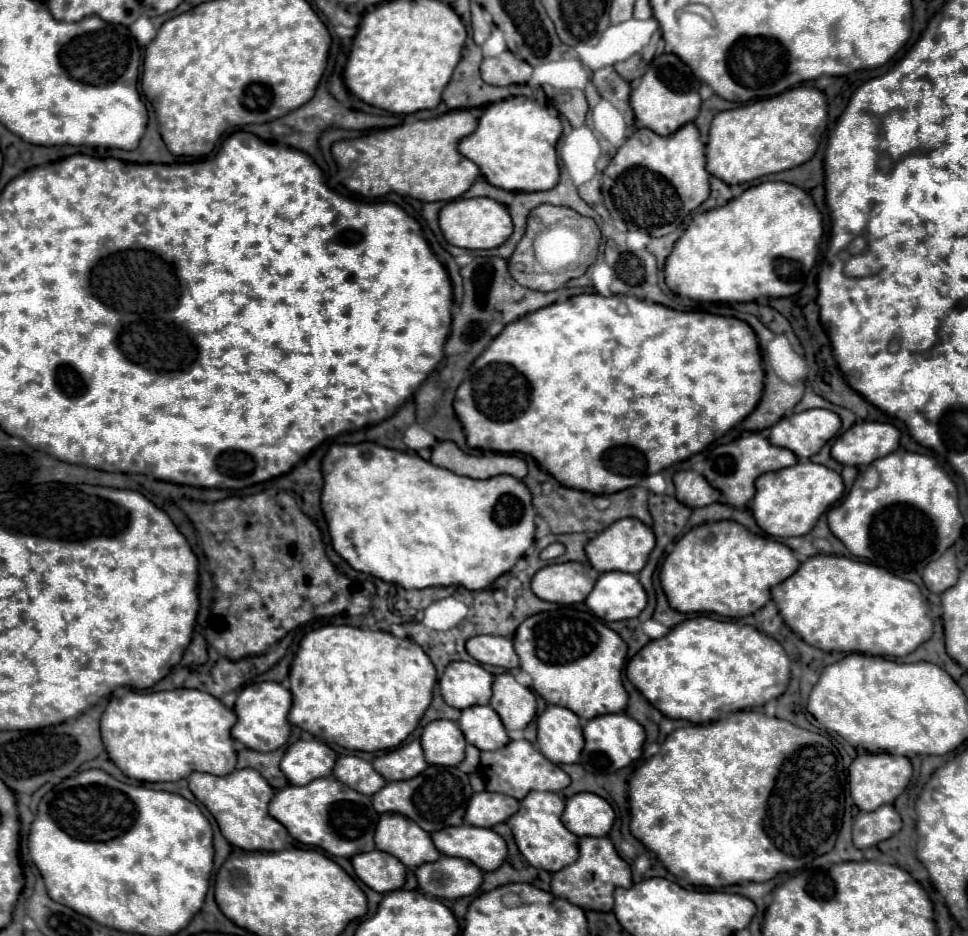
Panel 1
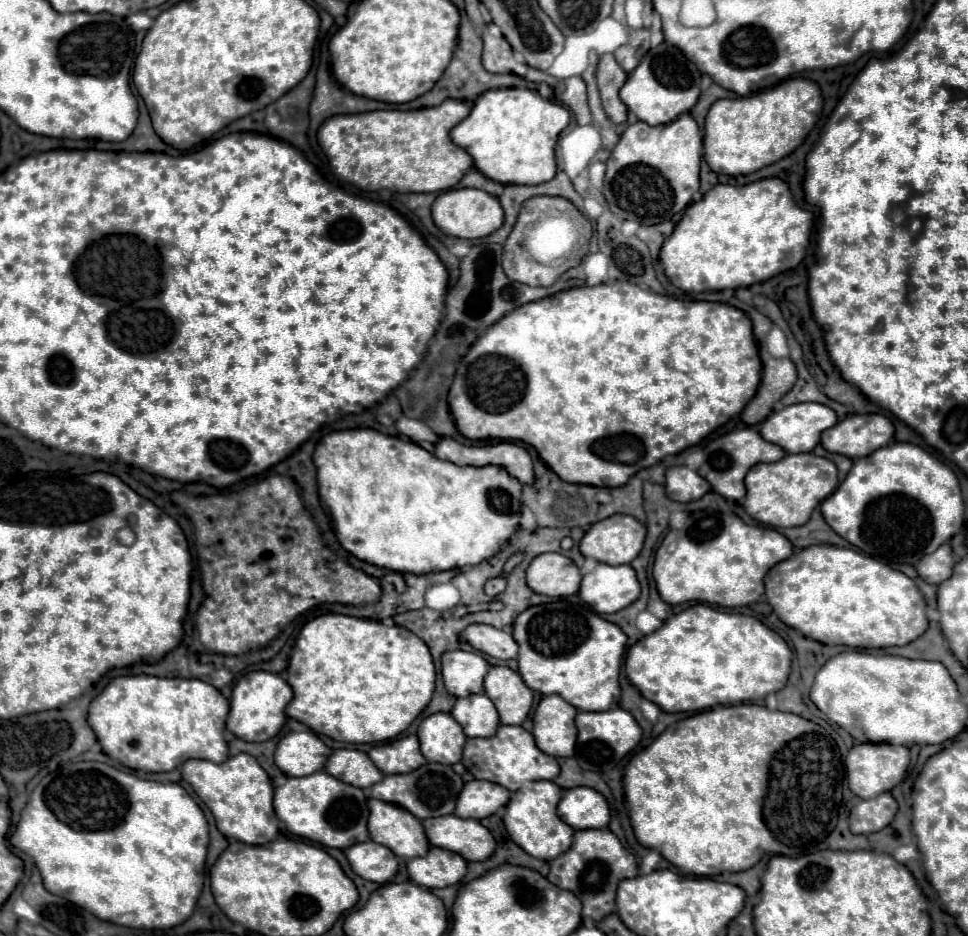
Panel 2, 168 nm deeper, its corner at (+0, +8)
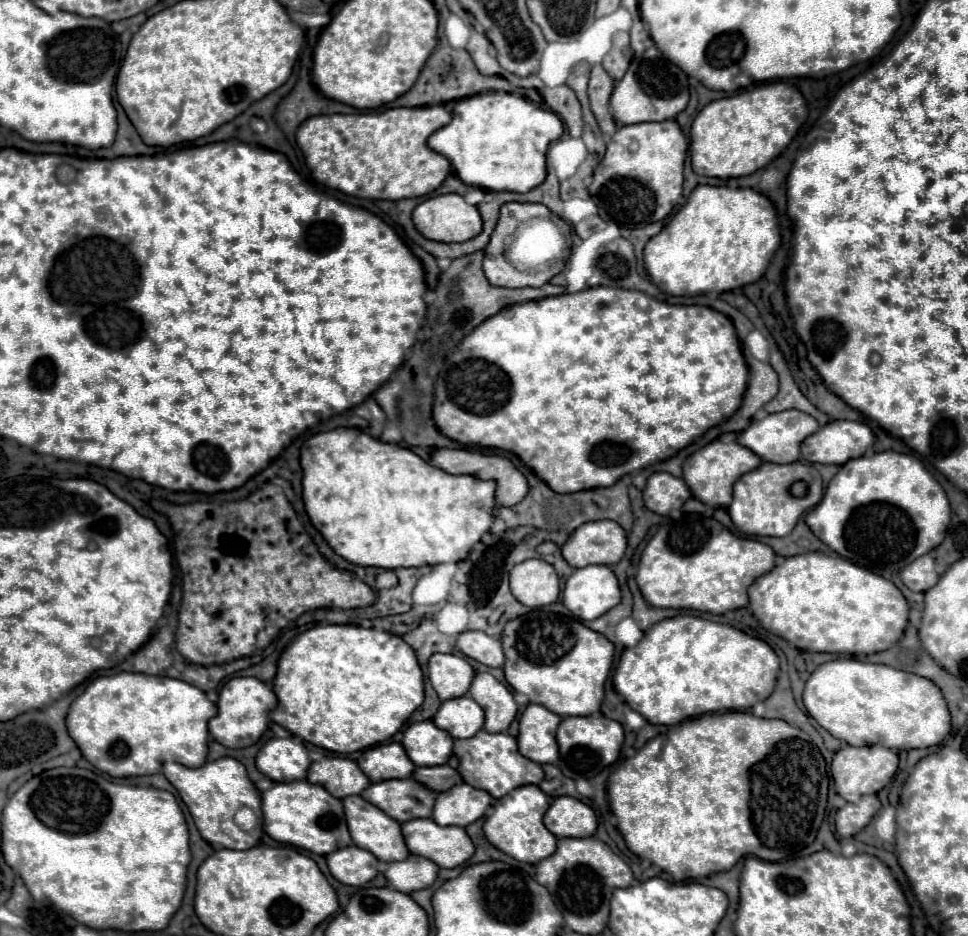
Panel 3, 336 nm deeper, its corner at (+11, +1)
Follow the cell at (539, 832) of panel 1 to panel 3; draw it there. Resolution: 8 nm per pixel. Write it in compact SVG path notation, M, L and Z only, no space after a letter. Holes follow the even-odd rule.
M522 786L514 788L514 792L508 792L506 796L498 798L492 806L492 812L486 816L484 822L484 834L492 846L496 846L500 852L512 856L514 860L536 864L550 856L556 848L556 836L546 830L542 816L546 814L550 806L548 796L538 786Z

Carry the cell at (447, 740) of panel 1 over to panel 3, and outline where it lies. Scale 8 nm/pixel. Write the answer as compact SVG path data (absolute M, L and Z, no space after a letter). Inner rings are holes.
M432 720L414 722L404 730L402 746L416 766L440 766L452 756L454 738Z

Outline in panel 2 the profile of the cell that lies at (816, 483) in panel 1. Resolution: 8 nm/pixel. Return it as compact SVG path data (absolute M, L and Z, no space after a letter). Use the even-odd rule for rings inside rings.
M797 453L785 455L775 463L755 465L747 477L747 497L745 511L763 525L781 529L781 527L797 527L805 525L813 513L813 509L829 497L837 489L837 467L833 461L825 457L817 457L813 453Z

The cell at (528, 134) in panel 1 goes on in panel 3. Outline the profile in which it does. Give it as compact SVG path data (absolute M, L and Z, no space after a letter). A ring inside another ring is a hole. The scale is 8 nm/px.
M490 91L462 98L454 104L450 124L442 126L428 138L428 146L446 156L456 176L468 184L486 190L528 192L546 178L546 150L552 140L564 132L562 120L542 110L527 97Z

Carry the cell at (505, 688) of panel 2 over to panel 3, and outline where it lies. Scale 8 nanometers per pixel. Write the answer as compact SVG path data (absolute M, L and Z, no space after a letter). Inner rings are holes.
M480 672L474 676L468 696L482 706L486 714L486 732L506 732L510 722L516 718L518 706L512 692L488 672Z

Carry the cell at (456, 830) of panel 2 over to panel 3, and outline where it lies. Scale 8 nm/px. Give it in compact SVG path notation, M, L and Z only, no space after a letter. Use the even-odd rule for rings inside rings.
M410 820L402 824L406 846L440 868L456 868L474 854L474 844L464 828L438 826L434 820Z

